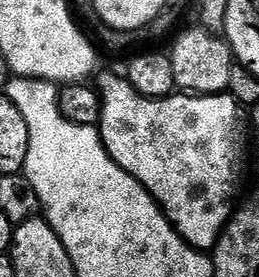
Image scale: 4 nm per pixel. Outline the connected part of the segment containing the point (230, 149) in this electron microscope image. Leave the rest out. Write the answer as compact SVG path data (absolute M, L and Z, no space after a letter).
M103 74L99 85L99 129L107 152L119 168L126 170L157 201L173 229L190 246L202 252L212 251L235 213L233 201L237 198L237 149L241 146L242 105L228 92L200 96L177 92L168 98L144 98L124 77Z

